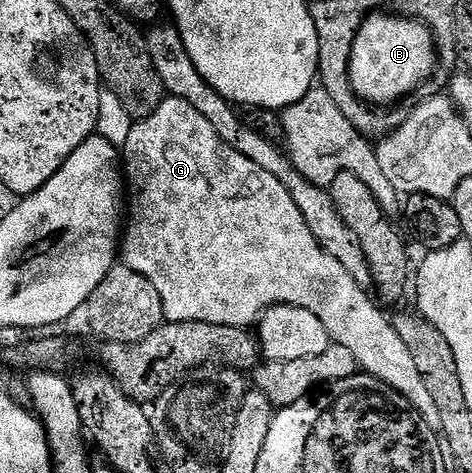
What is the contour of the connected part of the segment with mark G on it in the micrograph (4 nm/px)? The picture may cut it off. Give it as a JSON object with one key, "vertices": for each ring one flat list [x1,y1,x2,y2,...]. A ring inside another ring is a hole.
{"vertices":[[164,98,163,104,149,117,132,122,129,141,125,141,125,145,121,149,121,171,125,176,125,191,129,199,131,195,131,208,128,211,126,208,125,230,121,235,121,259,126,267,133,269,134,273,141,274,157,289,158,296,161,297,163,317,166,322,212,323,213,325,250,328,252,325,258,324,270,307,291,305,309,309,309,313,313,313,313,317,317,317,321,321,321,325,325,325,332,343,345,345,345,349,350,349,353,357,357,357,360,368,366,374,397,389,399,395,407,398,413,410,421,413,425,422,431,427,439,428,441,417,437,414,437,405,433,401,433,396,429,393,425,380,421,378,421,373,417,370,417,365,413,362,413,357,410,355,405,341,401,341,401,337,397,337,394,322,389,318,389,315,387,319,386,313,382,311,384,308,374,298,371,300,367,296,368,292,357,285,357,281,353,281,353,277,349,277,349,273,345,273,345,269,342,268,339,261,333,261,333,257,329,257,329,253,325,253,325,249,321,249,321,245,313,237,313,233,309,233,309,225,305,225,303,214,294,204,293,197,289,197,289,189,285,189,285,185,281,185,281,181,277,181,277,177,273,177,273,173,265,173,265,169,261,169,261,165,253,165,253,161,249,161,249,157,245,157,241,153,237,153,237,149,225,145,225,141,221,141,221,137,217,137,217,129,213,129,213,125,209,125,209,121,205,121,205,117,201,117,201,113,197,113,197,109,193,109,193,105,189,105,189,101]]}

